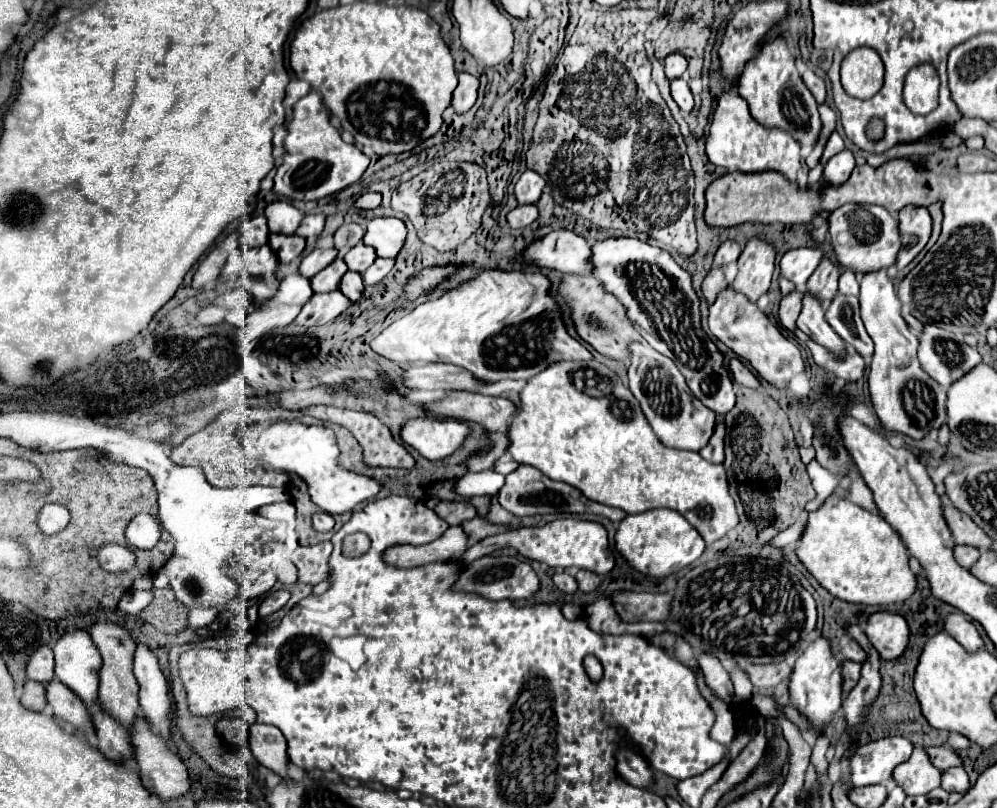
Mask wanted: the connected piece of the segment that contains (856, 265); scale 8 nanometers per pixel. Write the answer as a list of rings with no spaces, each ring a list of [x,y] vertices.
[[[842,205],[830,215],[830,239],[834,245],[836,261],[852,269],[856,275],[888,269],[896,263],[896,255],[902,247],[898,233],[898,219],[878,205]]]

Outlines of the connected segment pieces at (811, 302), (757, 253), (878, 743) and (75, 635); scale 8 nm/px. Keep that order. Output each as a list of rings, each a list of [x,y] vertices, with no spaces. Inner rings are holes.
[[[806,293],[804,297],[804,307],[802,313],[798,317],[796,323],[812,341],[820,343],[822,347],[826,347],[828,351],[834,353],[834,357],[844,359],[846,357],[846,343],[834,333],[834,329],[826,323],[824,319],[824,307],[822,303],[818,303],[818,299],[810,297]]]
[[[760,239],[748,241],[746,249],[738,259],[738,275],[732,283],[732,289],[756,303],[770,287],[770,279],[774,273],[774,257],[776,253],[768,243]]]
[[[886,735],[884,739],[870,741],[858,747],[850,759],[848,781],[854,787],[876,785],[892,779],[892,769],[912,755],[912,743],[900,735]]]
[[[70,631],[54,645],[56,679],[72,689],[88,707],[98,701],[102,657],[86,631]]]

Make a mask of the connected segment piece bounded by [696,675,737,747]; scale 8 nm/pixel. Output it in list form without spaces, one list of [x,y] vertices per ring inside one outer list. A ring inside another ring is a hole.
[[[696,675],[696,679],[698,679],[698,685],[700,685],[700,691],[702,691],[704,699],[714,708],[717,714],[716,721],[709,734],[710,738],[727,747],[732,742],[733,736],[737,731],[736,721],[733,719],[733,711],[728,708],[728,704],[718,699],[708,689],[707,685],[704,685],[702,675]]]

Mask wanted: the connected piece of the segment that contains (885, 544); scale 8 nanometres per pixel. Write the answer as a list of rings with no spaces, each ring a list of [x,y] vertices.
[[[828,497],[820,509],[808,513],[796,555],[808,573],[840,601],[888,605],[914,593],[916,577],[908,567],[908,551],[898,533],[884,519],[848,499]]]

